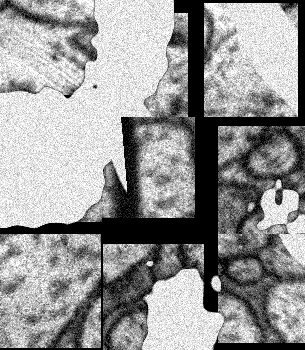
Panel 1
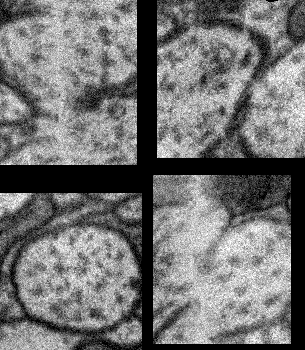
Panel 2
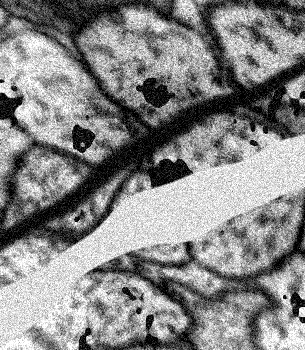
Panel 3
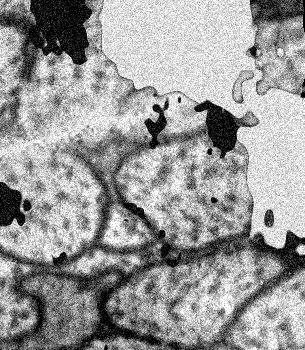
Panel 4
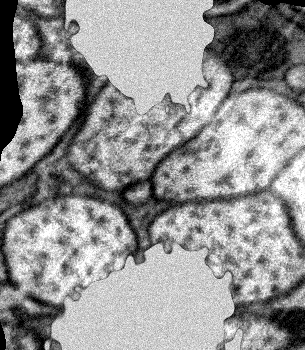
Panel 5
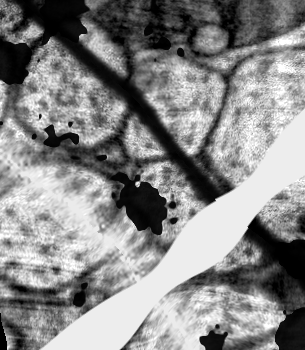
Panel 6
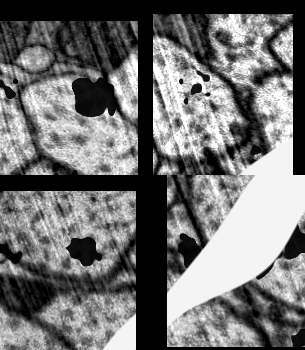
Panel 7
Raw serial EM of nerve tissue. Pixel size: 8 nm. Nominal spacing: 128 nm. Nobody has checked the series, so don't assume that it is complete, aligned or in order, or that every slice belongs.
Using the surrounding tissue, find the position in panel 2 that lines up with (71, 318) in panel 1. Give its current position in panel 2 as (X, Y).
(243, 103)

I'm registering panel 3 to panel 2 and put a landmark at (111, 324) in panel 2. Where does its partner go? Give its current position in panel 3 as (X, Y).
(209, 268)

